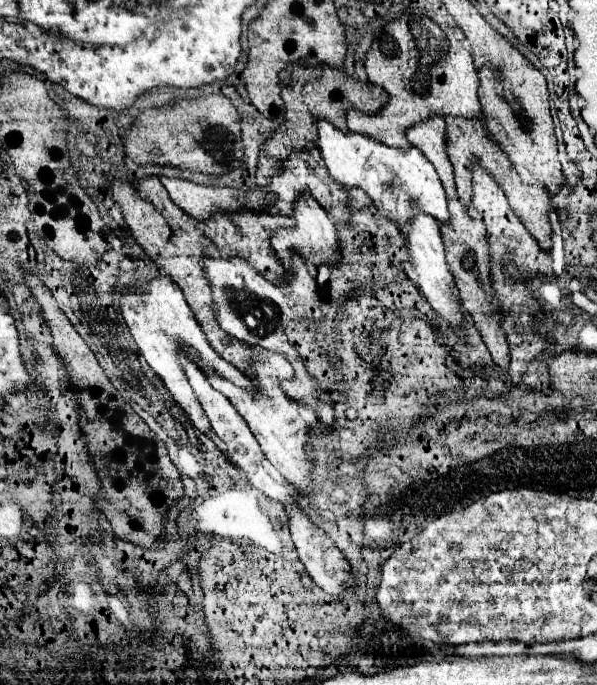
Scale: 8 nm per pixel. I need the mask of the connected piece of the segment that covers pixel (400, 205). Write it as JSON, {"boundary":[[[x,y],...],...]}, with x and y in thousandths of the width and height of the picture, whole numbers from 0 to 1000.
{"boundary":[[[534,177],[534,220],[538,229],[551,247],[551,255],[561,261],[561,267],[571,276],[601,273],[615,282],[615,288],[625,293],[625,299],[642,311],[645,320],[662,326],[668,334],[678,334],[692,317],[688,302],[702,299],[702,305],[735,326],[752,326],[752,308],[749,308],[749,288],[745,276],[739,270],[739,261],[729,250],[729,244],[705,226],[698,215],[688,215],[682,220],[668,220],[648,212],[638,212],[635,206],[625,206],[621,200],[608,200],[598,194],[575,194],[561,188],[551,177]]]}

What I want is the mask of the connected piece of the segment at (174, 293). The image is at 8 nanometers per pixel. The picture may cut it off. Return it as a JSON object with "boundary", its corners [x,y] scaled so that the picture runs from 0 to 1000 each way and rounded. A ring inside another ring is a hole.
{"boundary":[[[276,401],[263,404],[260,410],[253,413],[240,413],[240,416],[226,416],[226,428],[219,422],[209,425],[209,431],[203,434],[203,457],[219,480],[219,489],[226,492],[240,521],[246,524],[246,530],[253,533],[253,539],[273,553],[276,565],[286,571],[290,582],[296,585],[296,591],[303,597],[310,597],[313,609],[323,615],[323,620],[343,632],[343,635],[353,635],[353,618],[343,606],[343,600],[337,597],[337,588],[330,582],[330,577],[323,574],[317,556],[313,556],[313,547],[300,530],[300,515],[307,512],[307,507],[320,507],[330,512],[333,518],[333,527],[330,524],[320,524],[333,539],[337,545],[343,542],[360,542],[367,550],[394,559],[397,565],[410,568],[414,574],[424,571],[424,562],[417,556],[417,550],[410,550],[400,539],[394,539],[394,533],[387,533],[384,527],[377,527],[367,515],[360,515],[360,509],[350,504],[340,480],[330,474],[327,463],[323,463],[323,454],[317,451],[303,422],[293,419],[293,413],[286,413]]]}

